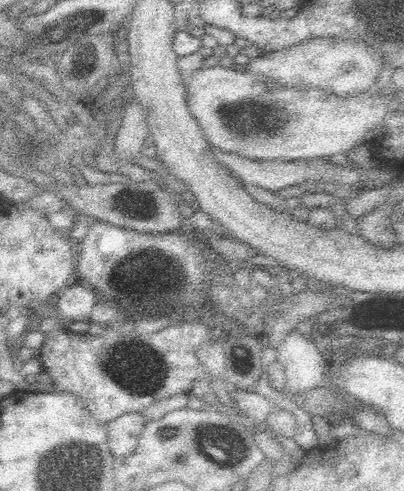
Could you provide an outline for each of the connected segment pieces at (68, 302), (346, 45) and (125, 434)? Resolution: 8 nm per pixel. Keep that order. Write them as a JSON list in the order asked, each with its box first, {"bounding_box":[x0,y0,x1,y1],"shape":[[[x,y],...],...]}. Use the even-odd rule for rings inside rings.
[{"bounding_box":[58,286,100,322],"shape":[[[72,286],[68,288],[58,302],[58,312],[62,316],[61,320],[66,322],[90,321],[90,312],[94,304],[98,302],[100,296],[92,286]]]},{"bounding_box":[242,36,386,96],"shape":[[[332,36],[332,38],[312,38],[289,48],[263,52],[260,57],[252,58],[242,68],[255,74],[272,76],[284,86],[318,86],[328,92],[344,96],[344,94],[366,92],[368,88],[372,88],[384,64],[386,64],[384,54],[378,52],[370,42],[358,38]]]},{"bounding_box":[108,412,146,456],"shape":[[[128,412],[128,414],[108,422],[108,446],[110,446],[110,450],[128,456],[136,448],[136,442],[130,442],[130,436],[140,436],[146,423],[144,412],[132,412],[132,414]]]}]

